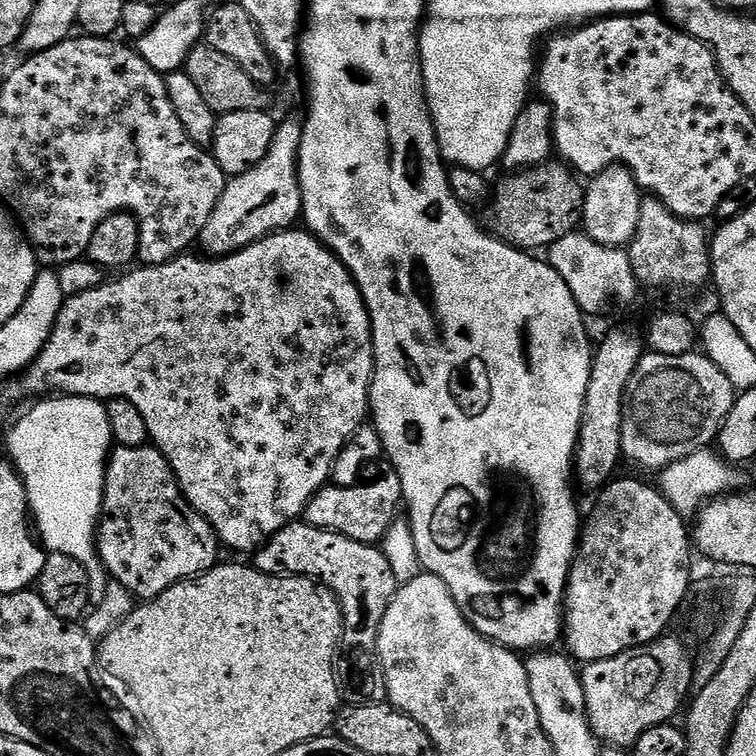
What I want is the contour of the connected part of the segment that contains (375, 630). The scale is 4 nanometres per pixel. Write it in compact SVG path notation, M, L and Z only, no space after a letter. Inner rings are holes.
M306 522L287 524L278 534L261 544L254 553L254 567L271 576L307 576L308 579L325 584L336 595L340 602L340 613L344 616L344 634L342 637L346 648L352 653L341 659L338 664L338 683L340 695L345 705L349 704L383 704L388 700L388 687L383 672L374 663L376 656L376 639L382 626L382 618L386 618L386 610L396 594L397 583L390 570L390 562L386 562L383 551L379 547L362 542L354 542L337 532L327 532L321 528L310 526Z

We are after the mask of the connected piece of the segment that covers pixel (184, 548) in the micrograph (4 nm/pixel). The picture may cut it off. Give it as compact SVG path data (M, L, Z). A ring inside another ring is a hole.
M155 446L113 447L108 457L108 469L104 472L104 501L96 533L96 551L100 553L105 572L115 583L117 580L130 595L137 596L137 601L153 600L178 581L202 576L209 568L216 567L216 548L218 541L215 530L210 522L206 522L206 518L202 518L202 514L188 505L172 467Z

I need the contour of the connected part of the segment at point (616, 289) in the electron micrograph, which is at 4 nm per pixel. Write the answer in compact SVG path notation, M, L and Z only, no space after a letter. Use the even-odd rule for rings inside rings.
M578 230L549 245L546 260L552 269L558 271L558 276L566 282L566 286L570 287L581 312L588 316L600 313L612 302L628 304L640 291L625 249L604 247Z

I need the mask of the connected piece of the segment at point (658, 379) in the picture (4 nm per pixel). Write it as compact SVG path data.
M693 350L681 356L667 356L649 351L640 357L638 366L632 371L630 382L624 391L624 409L622 410L622 453L644 468L663 470L674 462L690 454L707 449L708 444L717 439L720 427L730 414L738 395L738 388L732 385L721 365L713 362L711 355L699 356Z

